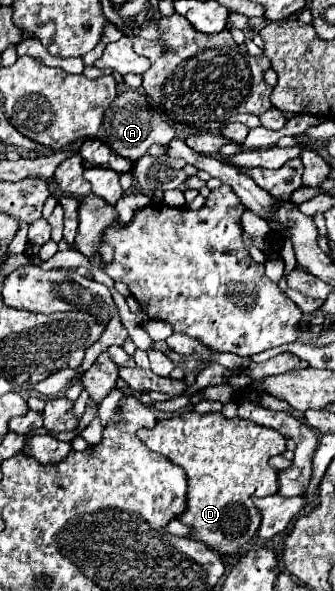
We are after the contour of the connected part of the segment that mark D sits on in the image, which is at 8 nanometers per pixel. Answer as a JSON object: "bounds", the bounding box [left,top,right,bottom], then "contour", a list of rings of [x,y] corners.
{"bounds":[137,412,285,556],"contour":[[[183,412],[179,416],[159,420],[153,428],[141,428],[137,436],[149,450],[167,456],[171,462],[179,464],[189,476],[187,506],[185,512],[177,516],[179,522],[191,528],[187,538],[203,542],[207,548],[223,556],[239,554],[253,540],[261,522],[261,514],[259,508],[255,506],[255,498],[263,498],[277,492],[277,474],[269,466],[269,458],[285,450],[285,436],[279,434],[277,430],[257,426],[251,420],[243,420],[243,418],[229,420],[221,412],[219,414]]]}

